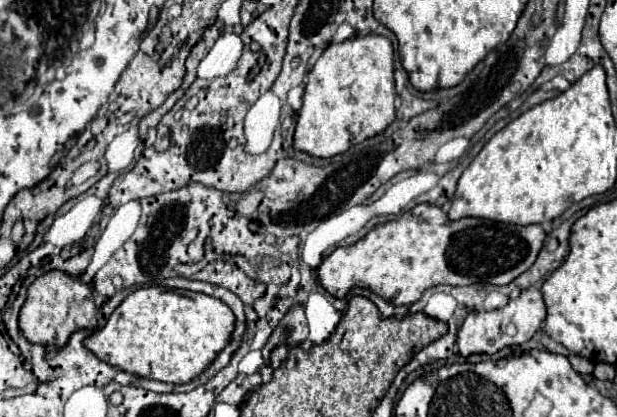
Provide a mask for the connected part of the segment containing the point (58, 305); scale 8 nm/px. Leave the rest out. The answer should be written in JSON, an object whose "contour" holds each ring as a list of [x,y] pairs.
{"contour":[[[49,271],[31,283],[25,305],[21,307],[19,313],[19,329],[27,341],[63,347],[69,341],[71,333],[95,327],[97,327],[97,309],[93,305],[93,293],[79,277],[71,277],[63,271]]]}

